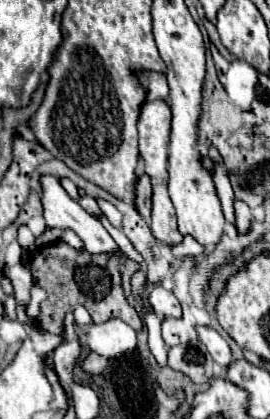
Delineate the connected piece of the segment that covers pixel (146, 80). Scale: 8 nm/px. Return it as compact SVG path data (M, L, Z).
M135 70L135 78L139 80L139 86L145 90L145 104L153 100L169 100L169 86L163 72Z

